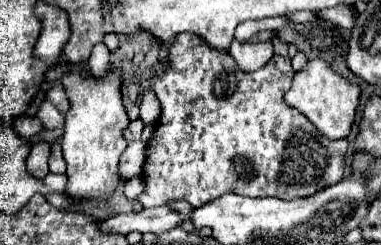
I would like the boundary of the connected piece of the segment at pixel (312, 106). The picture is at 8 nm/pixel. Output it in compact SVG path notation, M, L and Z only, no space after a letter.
M315 58L309 60L299 72L295 72L293 76L293 84L287 90L287 94L283 96L287 106L303 112L303 116L319 130L323 132L327 138L331 140L339 140L339 138L347 138L353 118L355 118L355 110L359 104L359 86L349 82L347 78L343 80L339 74L335 74L335 70L331 70L331 66L327 66L327 62Z

